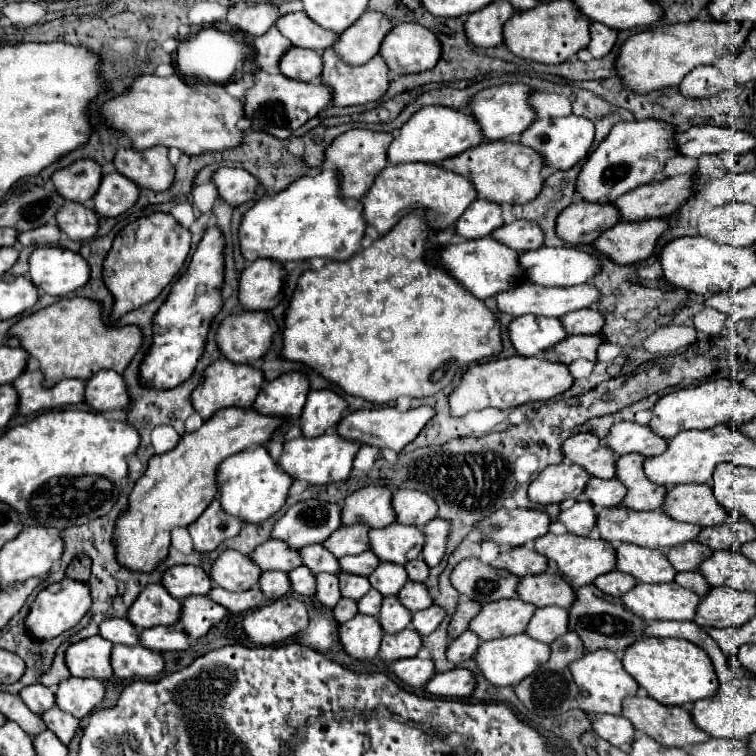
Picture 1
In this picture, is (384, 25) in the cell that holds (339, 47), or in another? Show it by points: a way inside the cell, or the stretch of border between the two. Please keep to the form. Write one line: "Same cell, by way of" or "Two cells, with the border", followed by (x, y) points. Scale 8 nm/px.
Same cell, by way of (378, 31)

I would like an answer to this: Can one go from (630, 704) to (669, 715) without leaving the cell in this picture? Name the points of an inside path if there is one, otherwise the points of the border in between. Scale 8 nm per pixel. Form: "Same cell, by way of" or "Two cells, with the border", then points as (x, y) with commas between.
Same cell, by way of (650, 704)

